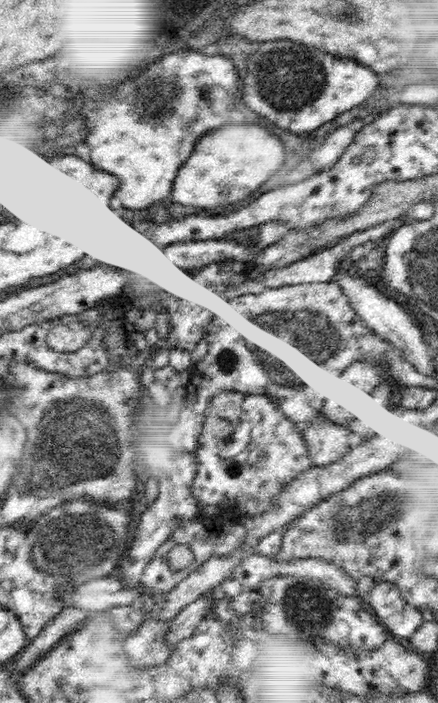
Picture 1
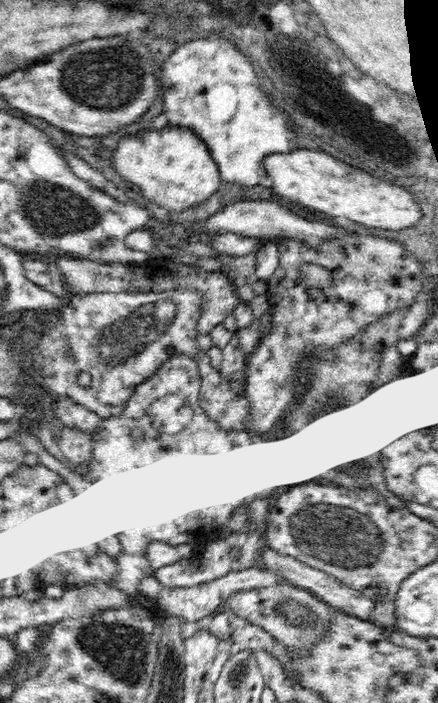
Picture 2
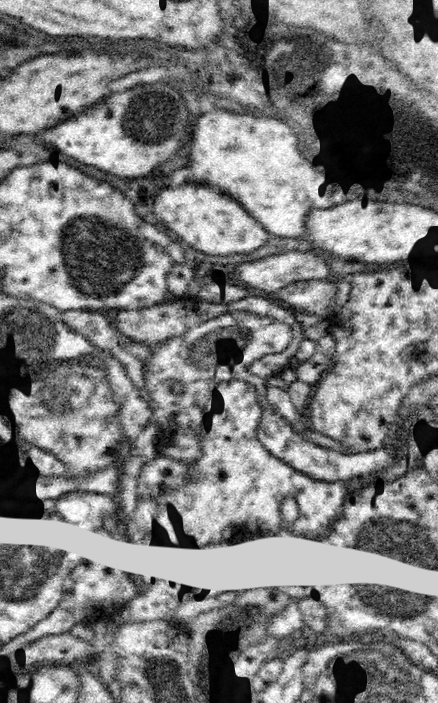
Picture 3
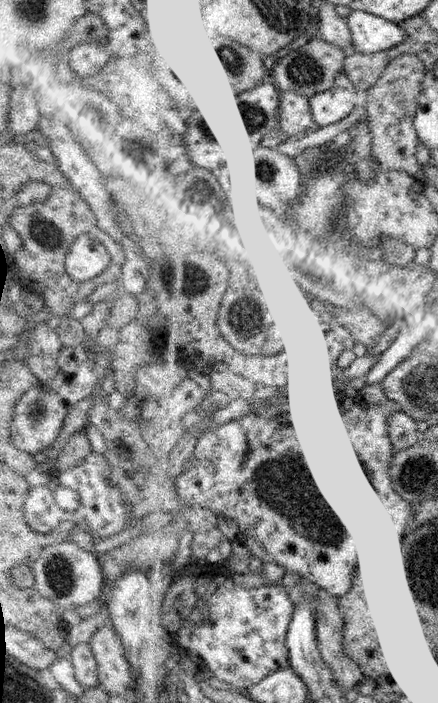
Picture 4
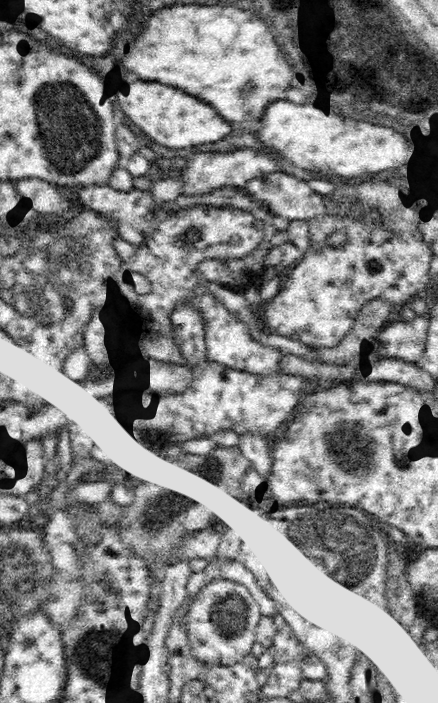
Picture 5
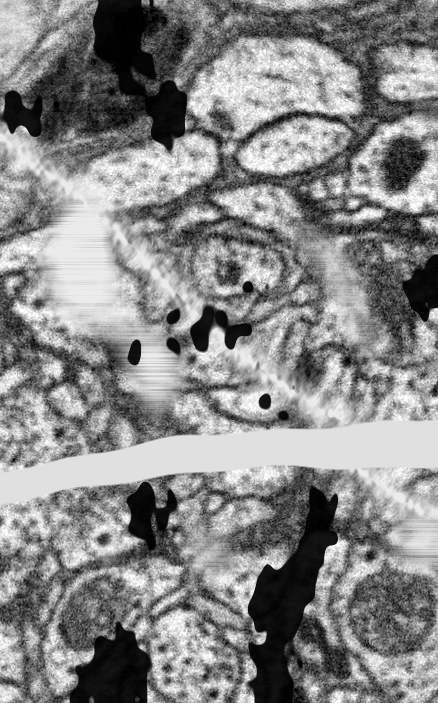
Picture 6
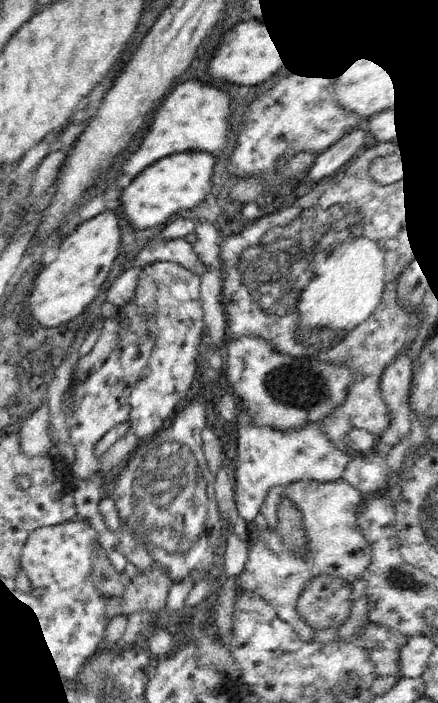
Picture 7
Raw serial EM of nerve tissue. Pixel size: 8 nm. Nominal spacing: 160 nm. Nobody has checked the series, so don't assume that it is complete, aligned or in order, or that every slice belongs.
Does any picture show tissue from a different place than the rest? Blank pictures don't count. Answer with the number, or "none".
4

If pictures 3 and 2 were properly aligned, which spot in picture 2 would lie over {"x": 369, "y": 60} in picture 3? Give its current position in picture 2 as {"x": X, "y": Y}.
{"x": 308, "y": 11}

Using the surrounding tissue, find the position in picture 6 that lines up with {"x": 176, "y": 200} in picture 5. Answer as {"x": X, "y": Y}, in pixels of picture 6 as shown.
{"x": 276, "y": 228}

